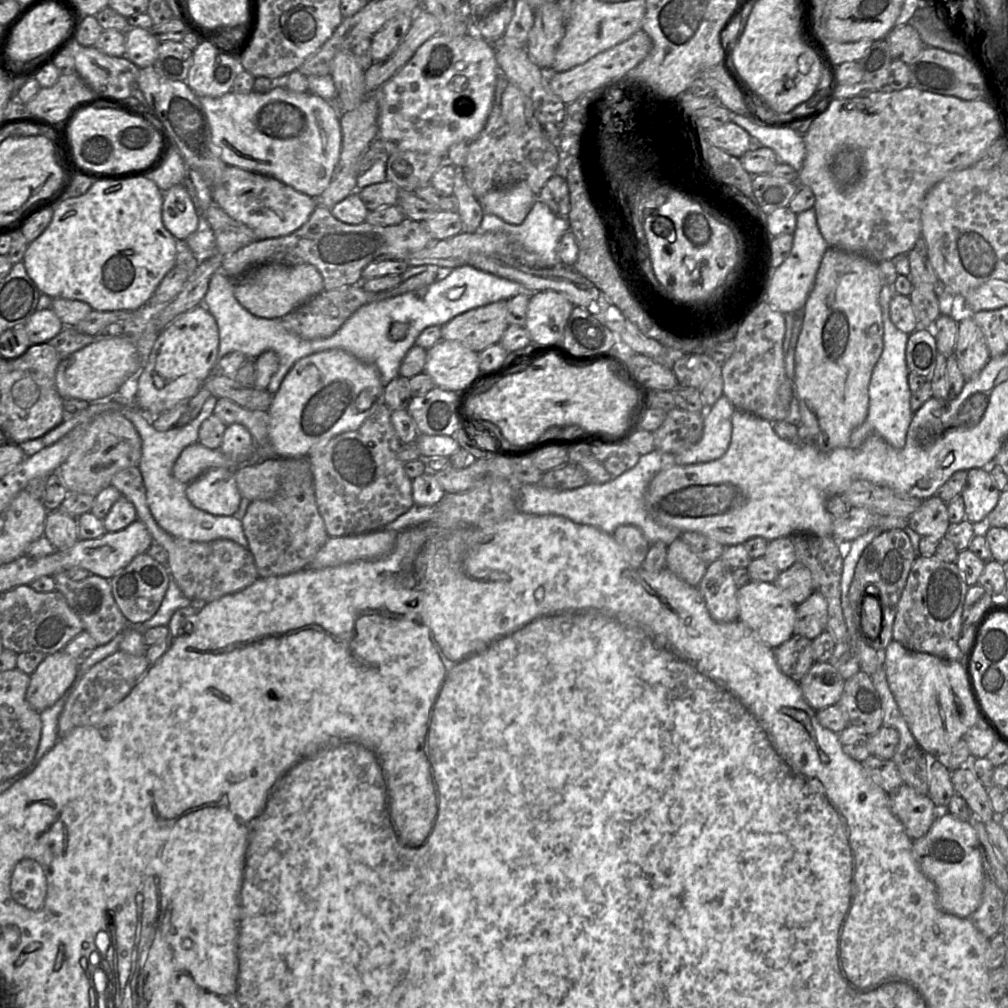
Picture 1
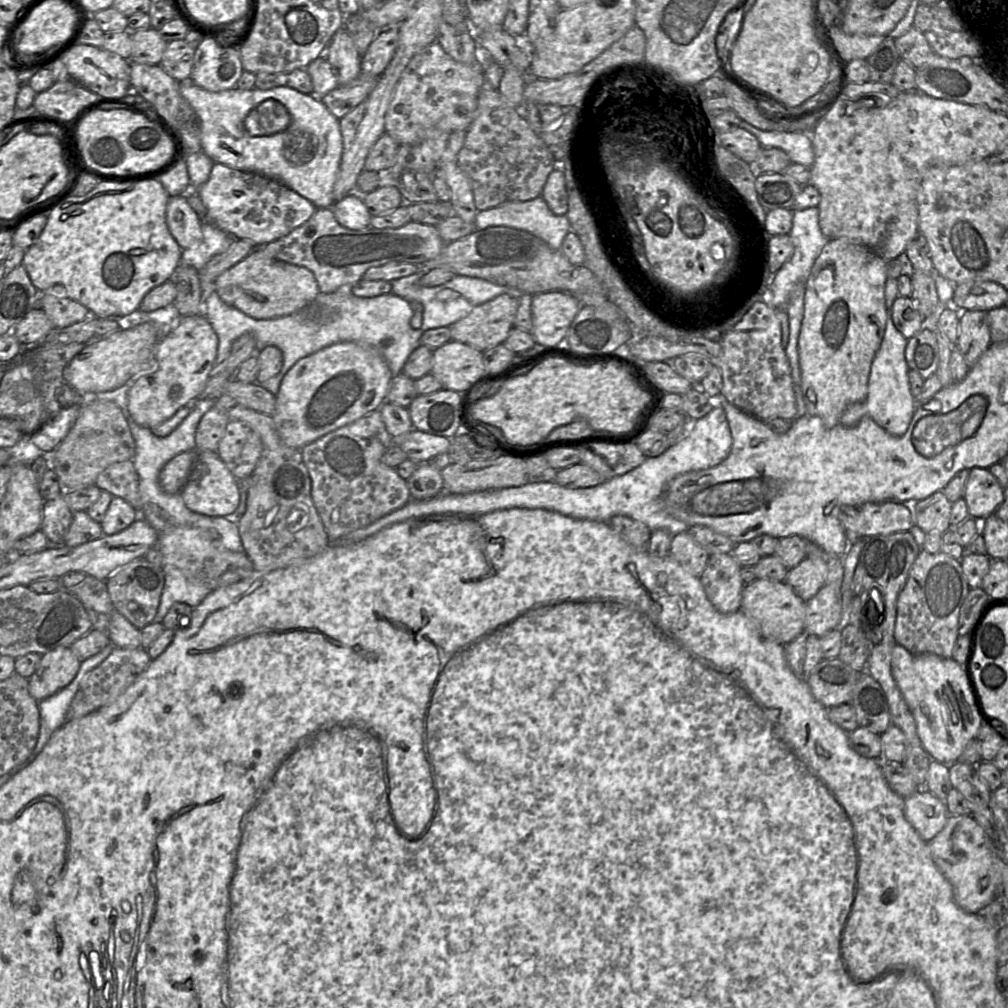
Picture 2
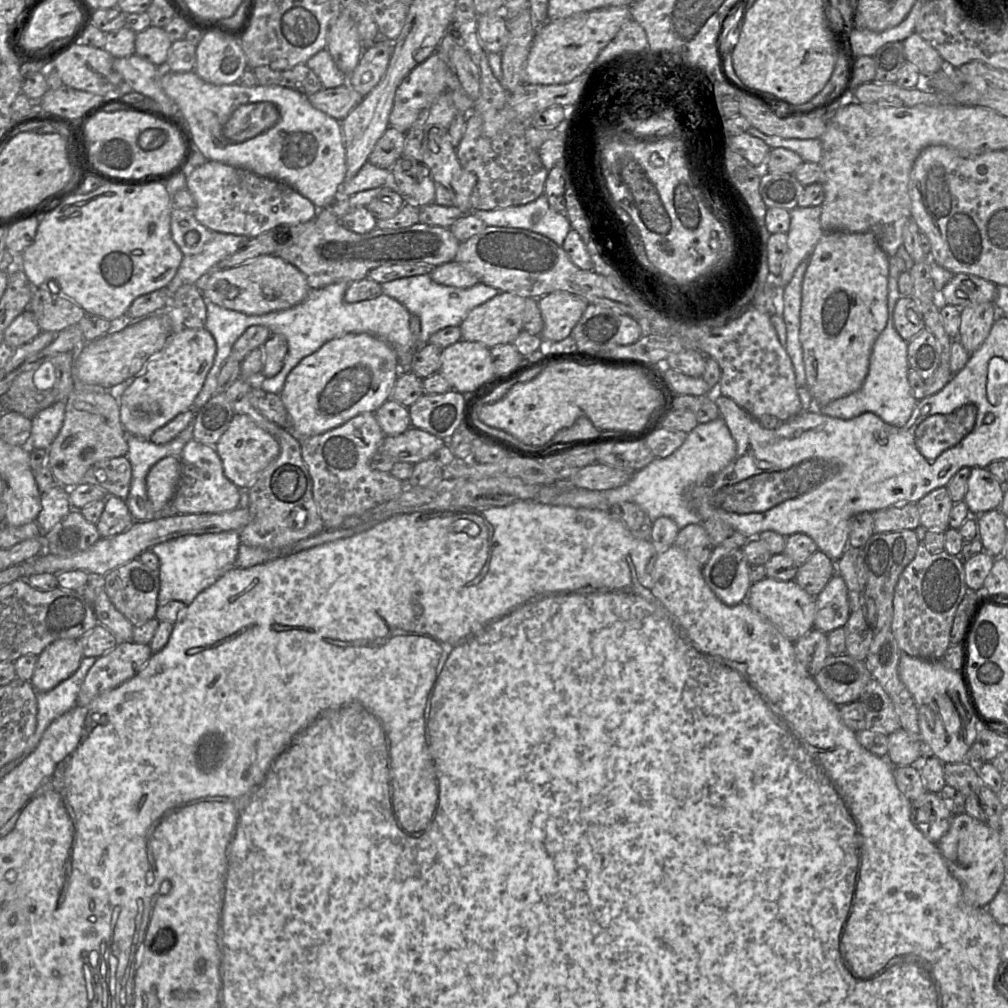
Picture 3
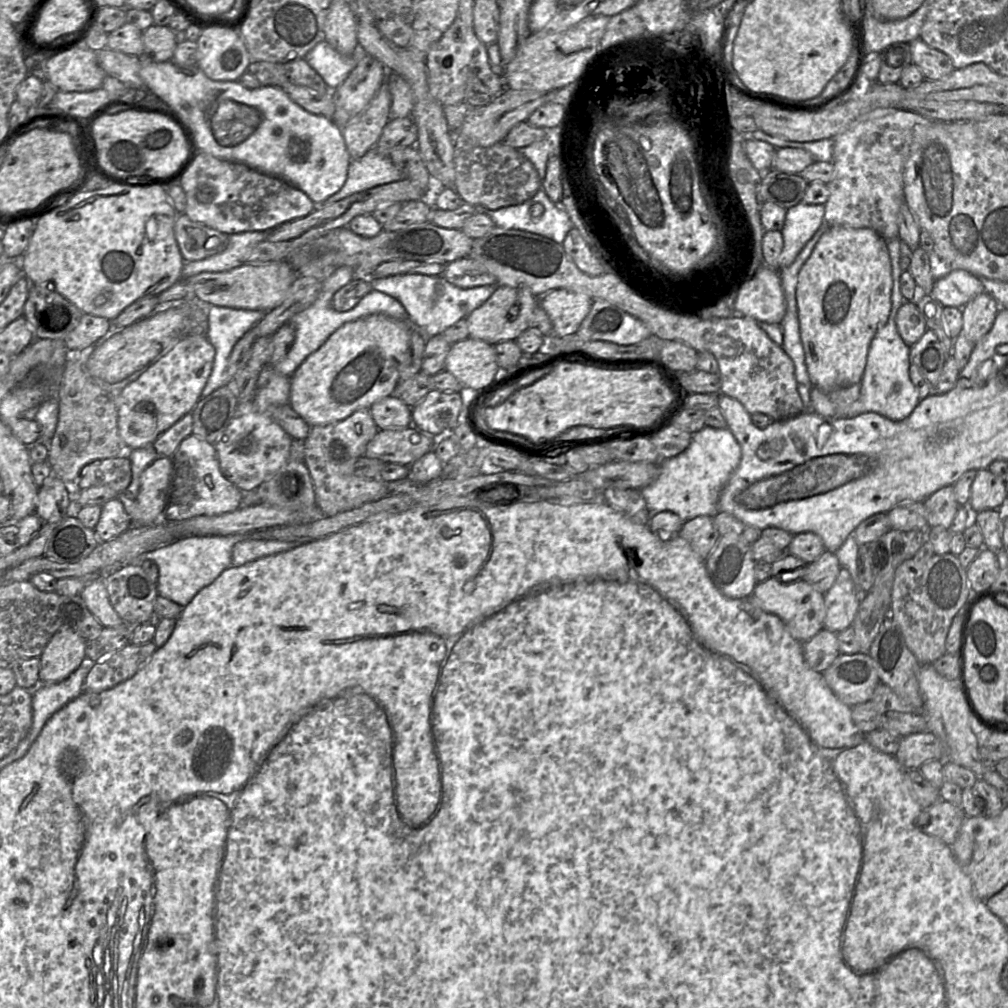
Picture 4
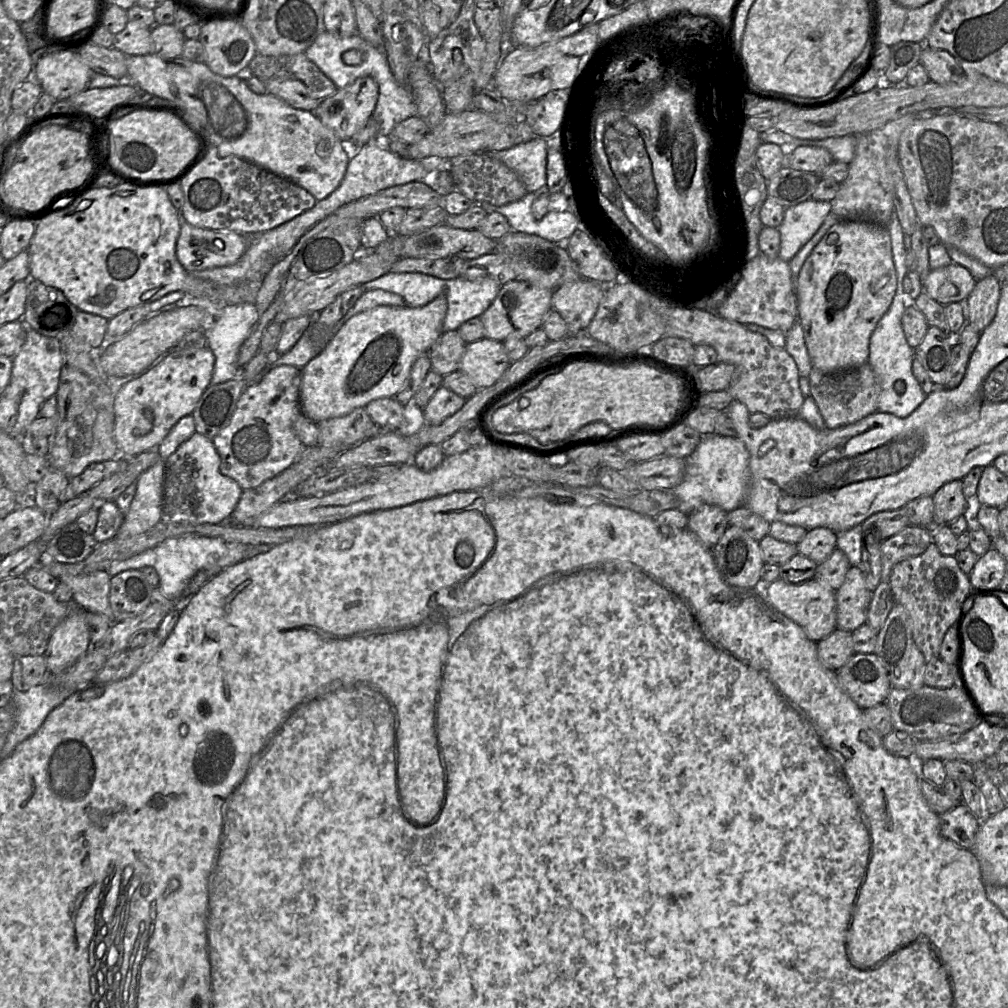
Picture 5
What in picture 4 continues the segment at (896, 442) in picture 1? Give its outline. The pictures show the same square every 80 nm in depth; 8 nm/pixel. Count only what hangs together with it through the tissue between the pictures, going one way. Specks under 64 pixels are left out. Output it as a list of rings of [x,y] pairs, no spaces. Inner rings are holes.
[[[899,237],[887,241],[888,252],[892,267],[893,288],[891,295],[891,311],[886,324],[877,330],[873,337],[867,356],[866,368],[860,382],[860,394],[856,401],[846,408],[836,406],[831,402],[828,394],[816,387],[811,388],[810,409],[813,412],[832,418],[853,418],[866,412],[878,413],[892,421],[902,421],[910,416],[921,398],[919,392],[909,377],[910,347],[901,338],[896,326],[896,314],[906,300],[900,290],[900,242]]]

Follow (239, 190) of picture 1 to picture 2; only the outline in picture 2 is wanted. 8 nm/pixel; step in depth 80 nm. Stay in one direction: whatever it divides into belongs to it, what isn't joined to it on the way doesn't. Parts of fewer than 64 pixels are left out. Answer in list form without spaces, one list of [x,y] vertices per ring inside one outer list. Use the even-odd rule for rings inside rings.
[[[214,163],[208,180],[195,190],[206,207],[209,222],[235,239],[246,239],[257,246],[287,235],[317,209],[308,199],[275,179],[222,163]]]

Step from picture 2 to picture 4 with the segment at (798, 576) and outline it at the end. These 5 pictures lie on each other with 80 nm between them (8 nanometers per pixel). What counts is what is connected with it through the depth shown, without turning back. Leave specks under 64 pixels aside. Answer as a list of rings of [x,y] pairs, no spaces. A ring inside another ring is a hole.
[[[825,550],[808,565],[803,580],[820,593],[825,594],[836,581],[840,569],[841,566],[836,554]]]

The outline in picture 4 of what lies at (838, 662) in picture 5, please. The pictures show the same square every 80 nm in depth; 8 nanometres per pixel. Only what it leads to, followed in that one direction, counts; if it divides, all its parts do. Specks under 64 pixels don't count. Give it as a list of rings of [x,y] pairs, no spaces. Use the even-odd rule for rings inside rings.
[[[823,628],[802,643],[802,650],[807,665],[822,674],[840,655],[837,633]]]

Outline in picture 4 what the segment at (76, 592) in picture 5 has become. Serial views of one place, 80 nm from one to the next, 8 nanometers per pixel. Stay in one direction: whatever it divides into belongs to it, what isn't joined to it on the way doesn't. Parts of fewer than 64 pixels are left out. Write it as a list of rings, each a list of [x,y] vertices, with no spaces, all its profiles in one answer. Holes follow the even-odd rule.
[[[98,574],[92,577],[80,596],[103,627],[118,627],[124,623],[124,620],[110,603],[104,576],[105,574]]]

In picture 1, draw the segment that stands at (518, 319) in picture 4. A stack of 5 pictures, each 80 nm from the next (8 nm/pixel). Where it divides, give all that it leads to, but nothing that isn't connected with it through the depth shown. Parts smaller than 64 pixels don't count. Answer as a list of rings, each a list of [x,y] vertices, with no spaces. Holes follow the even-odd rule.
[[[507,300],[461,313],[441,326],[441,339],[458,341],[479,353],[498,344],[508,327]]]

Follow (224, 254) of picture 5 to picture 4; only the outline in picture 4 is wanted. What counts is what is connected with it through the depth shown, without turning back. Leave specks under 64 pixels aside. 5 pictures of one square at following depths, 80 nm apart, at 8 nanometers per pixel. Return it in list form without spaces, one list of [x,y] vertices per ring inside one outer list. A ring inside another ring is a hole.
[[[184,212],[175,221],[175,239],[184,261],[196,261],[225,250],[228,236],[219,230],[191,220]]]

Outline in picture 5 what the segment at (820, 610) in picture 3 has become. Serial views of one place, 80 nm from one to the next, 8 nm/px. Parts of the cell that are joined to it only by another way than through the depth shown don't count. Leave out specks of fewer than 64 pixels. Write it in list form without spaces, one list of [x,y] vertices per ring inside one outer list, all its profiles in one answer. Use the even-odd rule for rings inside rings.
[[[860,567],[849,568],[844,583],[835,591],[835,595],[837,629],[852,632],[867,622],[872,592]]]

